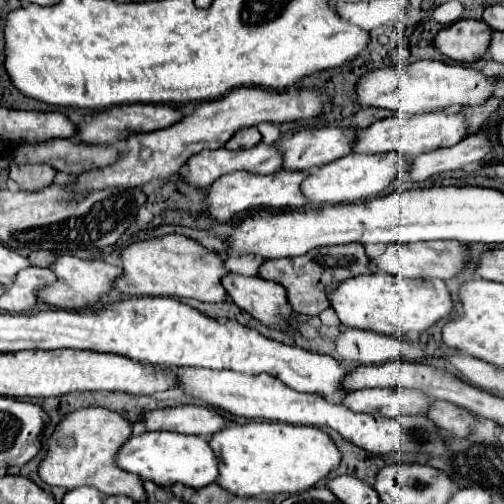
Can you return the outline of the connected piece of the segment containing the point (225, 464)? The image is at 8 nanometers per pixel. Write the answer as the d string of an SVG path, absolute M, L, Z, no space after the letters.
M230 422L212 434L208 444L220 460L218 486L240 498L308 490L340 464L340 452L332 438L316 426L286 422Z

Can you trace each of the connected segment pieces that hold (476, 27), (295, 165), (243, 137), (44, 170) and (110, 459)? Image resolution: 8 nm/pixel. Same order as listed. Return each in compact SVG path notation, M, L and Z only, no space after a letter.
M458 20L438 32L436 48L454 62L472 64L486 56L492 30L482 20Z
M306 128L296 134L292 134L288 140L280 140L276 146L282 150L282 168L286 170L302 170L310 172L314 168L320 168L332 160L338 160L350 152L350 146L354 142L356 130L350 130L350 136L346 136L346 130L340 128Z
M246 128L246 130L238 132L238 134L234 134L234 138L230 138L230 140L228 140L226 148L228 148L228 150L252 148L252 146L256 146L260 140L262 140L262 136L260 136L258 128Z
M12 164L10 178L24 192L38 192L52 184L56 172L48 164Z
M106 408L74 410L58 422L56 430L48 438L46 458L38 466L38 476L48 486L62 486L66 490L92 486L100 490L104 496L124 494L128 498L134 498L134 502L140 502L146 498L146 492L142 490L142 480L114 466L116 452L130 436L132 436L130 422L112 410Z

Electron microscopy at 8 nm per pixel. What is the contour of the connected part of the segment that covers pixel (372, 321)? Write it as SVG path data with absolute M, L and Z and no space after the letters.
M354 276L342 282L330 294L332 308L348 328L372 330L406 340L410 334L422 334L444 318L454 318L454 304L442 280L408 280L402 276Z

